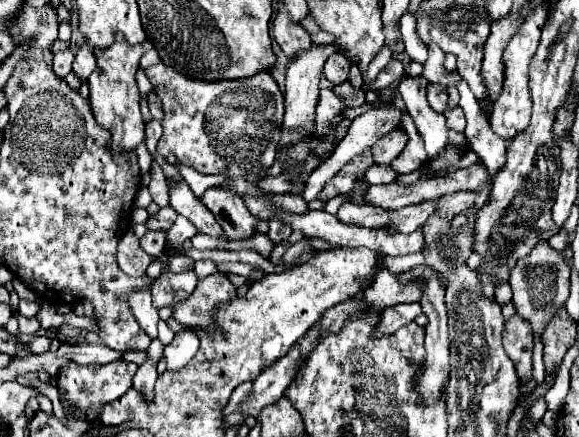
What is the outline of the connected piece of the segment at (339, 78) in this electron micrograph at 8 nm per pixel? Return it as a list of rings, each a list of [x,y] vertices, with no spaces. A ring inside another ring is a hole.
[[[333,53],[327,61],[325,61],[325,71],[323,75],[333,83],[333,85],[339,85],[339,83],[345,83],[347,81],[347,75],[349,75],[349,59],[343,55],[343,53]]]

